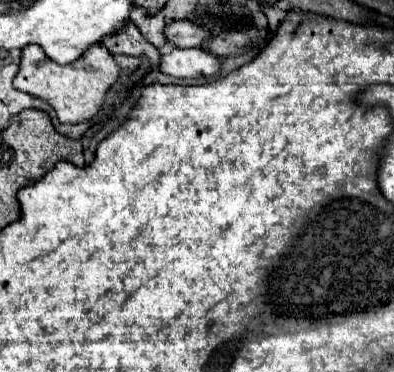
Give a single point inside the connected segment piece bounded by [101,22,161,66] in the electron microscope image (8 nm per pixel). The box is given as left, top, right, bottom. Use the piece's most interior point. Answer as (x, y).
(129, 41)

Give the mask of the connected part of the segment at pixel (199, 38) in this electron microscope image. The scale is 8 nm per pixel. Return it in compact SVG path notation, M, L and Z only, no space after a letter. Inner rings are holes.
M169 22L165 28L165 36L175 46L203 46L207 40L213 38L211 30L207 26L201 26L197 22Z

